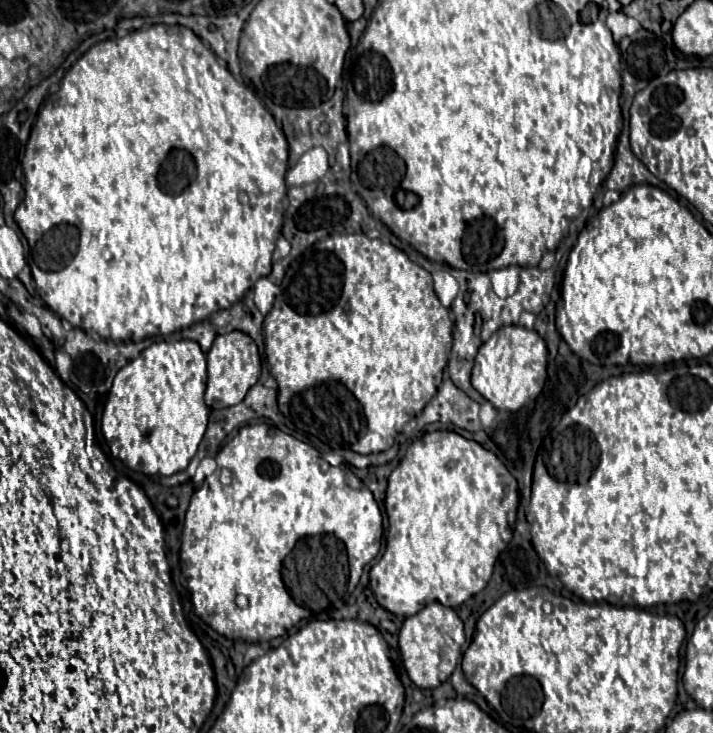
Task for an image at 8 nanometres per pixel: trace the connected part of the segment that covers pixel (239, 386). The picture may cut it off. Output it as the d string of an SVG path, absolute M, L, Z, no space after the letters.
M243 331L217 335L211 351L207 353L207 371L209 371L209 381L207 381L207 391L205 391L205 403L209 409L223 409L223 407L241 403L247 391L259 379L261 363L259 363L257 345Z

